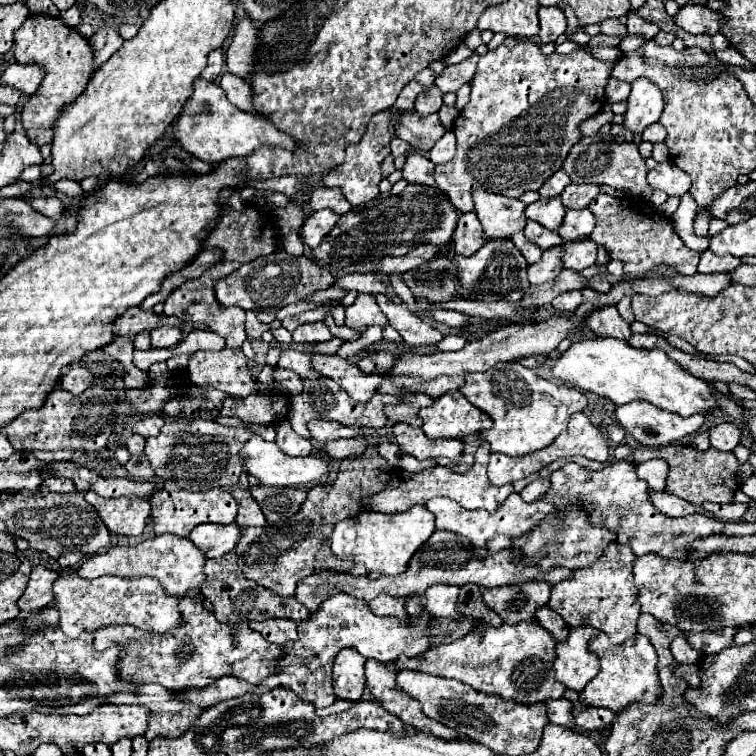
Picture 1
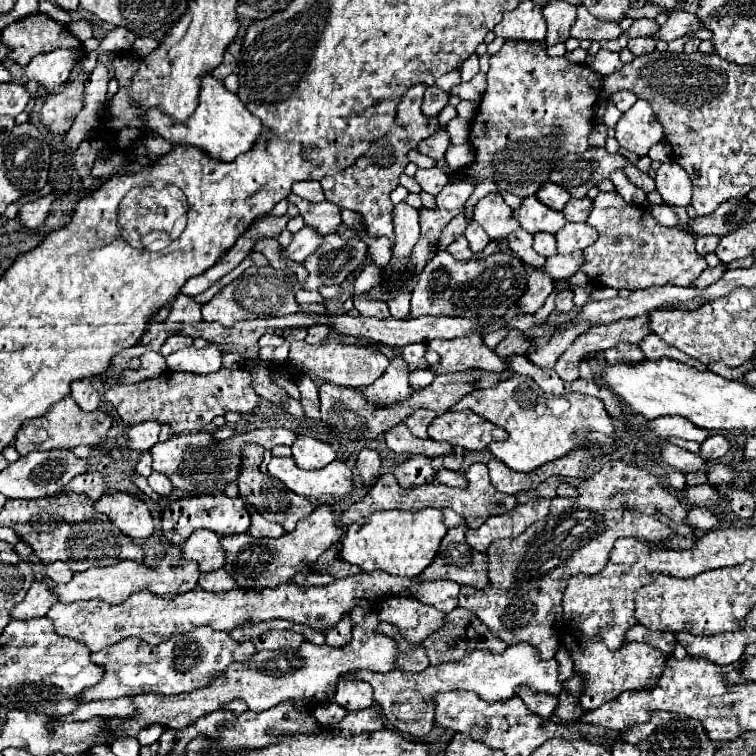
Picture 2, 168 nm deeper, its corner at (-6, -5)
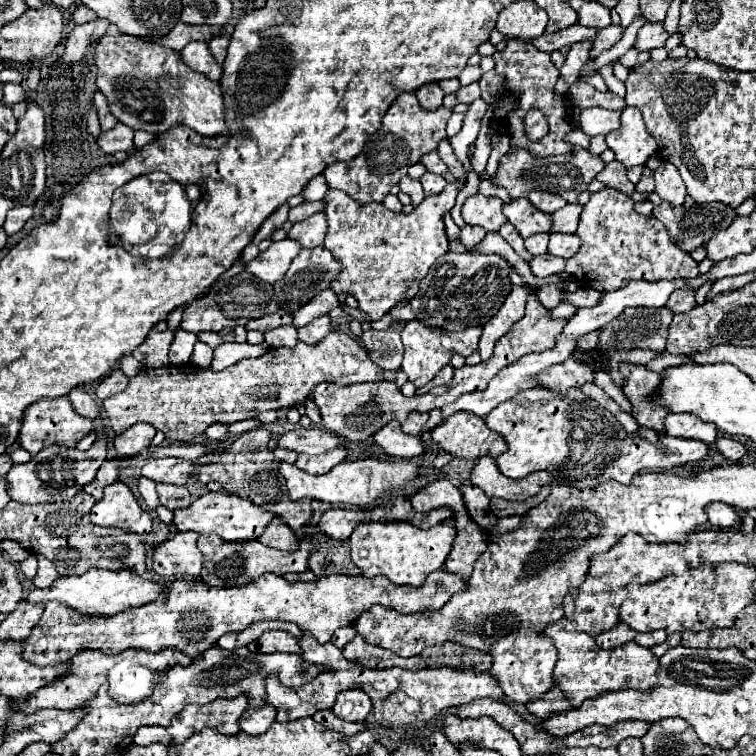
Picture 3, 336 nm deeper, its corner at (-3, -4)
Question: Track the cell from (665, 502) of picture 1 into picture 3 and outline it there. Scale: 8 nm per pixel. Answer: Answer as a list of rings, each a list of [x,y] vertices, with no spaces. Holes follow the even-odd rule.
[[[719,503],[709,505],[707,515],[709,515],[709,523],[719,529],[733,529],[741,521],[741,515],[735,509],[731,509],[729,505],[719,505]]]

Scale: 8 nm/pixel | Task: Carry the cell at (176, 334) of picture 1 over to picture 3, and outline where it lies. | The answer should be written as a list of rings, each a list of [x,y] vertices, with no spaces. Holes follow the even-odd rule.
[[[177,329],[175,331],[175,339],[171,343],[171,349],[169,349],[169,363],[171,365],[187,365],[189,363],[189,357],[191,357],[191,351],[193,351],[193,345],[197,343],[197,335],[195,333],[187,333],[183,329]]]

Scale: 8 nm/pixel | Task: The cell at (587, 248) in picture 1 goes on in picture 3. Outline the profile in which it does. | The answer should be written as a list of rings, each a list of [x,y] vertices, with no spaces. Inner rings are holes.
[[[549,253],[545,255],[537,255],[529,261],[529,267],[531,267],[531,273],[535,277],[549,277],[549,275],[557,275],[563,271],[565,267],[565,259],[559,259],[559,257],[553,257]]]

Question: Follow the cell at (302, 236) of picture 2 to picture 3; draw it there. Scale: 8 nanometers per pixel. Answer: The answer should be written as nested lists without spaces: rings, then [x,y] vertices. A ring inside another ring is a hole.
[[[291,239],[273,241],[271,247],[267,251],[261,251],[259,257],[255,257],[253,261],[249,261],[245,269],[265,283],[275,283],[283,279],[289,269],[289,263],[297,257],[299,251],[299,245],[295,245],[295,241]]]

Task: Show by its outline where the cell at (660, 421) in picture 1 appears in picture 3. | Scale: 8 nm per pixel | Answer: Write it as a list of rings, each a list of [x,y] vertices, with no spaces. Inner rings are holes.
[[[671,413],[665,419],[665,433],[683,437],[683,439],[697,439],[711,445],[717,439],[717,429],[711,423],[701,421],[691,413]]]

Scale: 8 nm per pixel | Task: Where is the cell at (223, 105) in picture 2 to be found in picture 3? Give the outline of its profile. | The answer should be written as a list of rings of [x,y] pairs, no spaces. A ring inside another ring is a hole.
[[[109,25],[95,47],[95,67],[97,89],[107,97],[111,113],[131,129],[159,135],[175,125],[185,125],[205,137],[227,133],[221,85],[187,67],[179,51],[123,35],[115,25]]]

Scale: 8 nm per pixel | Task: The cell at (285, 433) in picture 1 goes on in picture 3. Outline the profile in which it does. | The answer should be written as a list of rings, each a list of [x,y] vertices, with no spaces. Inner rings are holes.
[[[335,449],[335,453],[323,453],[315,457],[299,455],[295,465],[311,475],[323,475],[323,473],[329,473],[335,465],[339,465],[345,457],[347,457],[347,449]]]

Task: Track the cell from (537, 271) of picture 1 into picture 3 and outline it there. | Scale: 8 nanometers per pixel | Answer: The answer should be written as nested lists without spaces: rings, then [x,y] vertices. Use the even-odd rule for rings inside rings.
[[[513,287],[511,293],[507,295],[505,303],[501,305],[501,309],[495,313],[495,317],[491,321],[487,321],[487,325],[483,327],[483,335],[479,341],[479,355],[481,361],[487,361],[493,355],[493,345],[505,335],[509,333],[509,329],[525,315],[525,301],[527,301],[527,289],[523,287]]]

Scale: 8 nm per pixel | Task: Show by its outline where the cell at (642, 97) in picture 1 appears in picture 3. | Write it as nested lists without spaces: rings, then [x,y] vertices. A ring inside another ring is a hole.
[[[625,107],[621,115],[621,129],[605,135],[607,147],[615,153],[627,169],[635,165],[645,165],[651,155],[657,153],[655,139],[647,133],[639,109]]]

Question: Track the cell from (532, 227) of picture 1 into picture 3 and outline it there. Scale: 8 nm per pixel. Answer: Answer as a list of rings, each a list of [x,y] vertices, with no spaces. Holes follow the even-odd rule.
[[[539,233],[529,239],[525,239],[525,247],[529,249],[531,255],[543,255],[547,253],[547,243],[549,243],[549,233]]]

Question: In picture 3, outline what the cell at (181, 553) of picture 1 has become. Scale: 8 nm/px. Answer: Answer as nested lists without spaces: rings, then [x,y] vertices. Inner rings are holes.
[[[89,569],[81,577],[57,577],[55,583],[47,589],[33,589],[27,595],[29,603],[47,603],[47,601],[61,601],[63,605],[75,609],[81,615],[87,617],[99,617],[99,615],[117,615],[129,607],[141,607],[149,601],[155,601],[159,595],[159,589],[163,589],[161,583],[151,583],[139,577],[137,573],[131,573],[127,569],[123,571],[107,571],[107,569]]]

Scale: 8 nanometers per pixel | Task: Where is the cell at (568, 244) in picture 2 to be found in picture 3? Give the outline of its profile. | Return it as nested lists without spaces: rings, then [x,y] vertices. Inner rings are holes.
[[[555,233],[551,235],[551,241],[549,241],[549,253],[561,259],[571,259],[579,251],[579,247],[581,247],[581,241],[575,233],[573,235]]]

